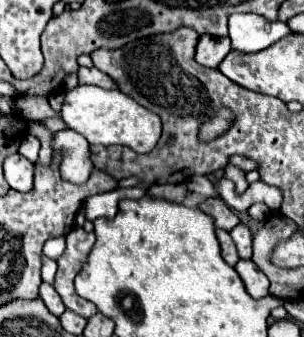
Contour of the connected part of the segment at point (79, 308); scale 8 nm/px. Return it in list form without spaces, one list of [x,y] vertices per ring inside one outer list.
[[[75,227],[67,235],[67,249],[65,253],[57,259],[57,275],[55,275],[55,291],[63,299],[65,307],[79,313],[81,317],[89,319],[97,313],[97,307],[85,299],[81,299],[75,289],[73,289],[73,279],[79,273],[81,265],[87,261],[87,255],[91,247],[95,245],[95,233],[87,233],[83,227]]]

